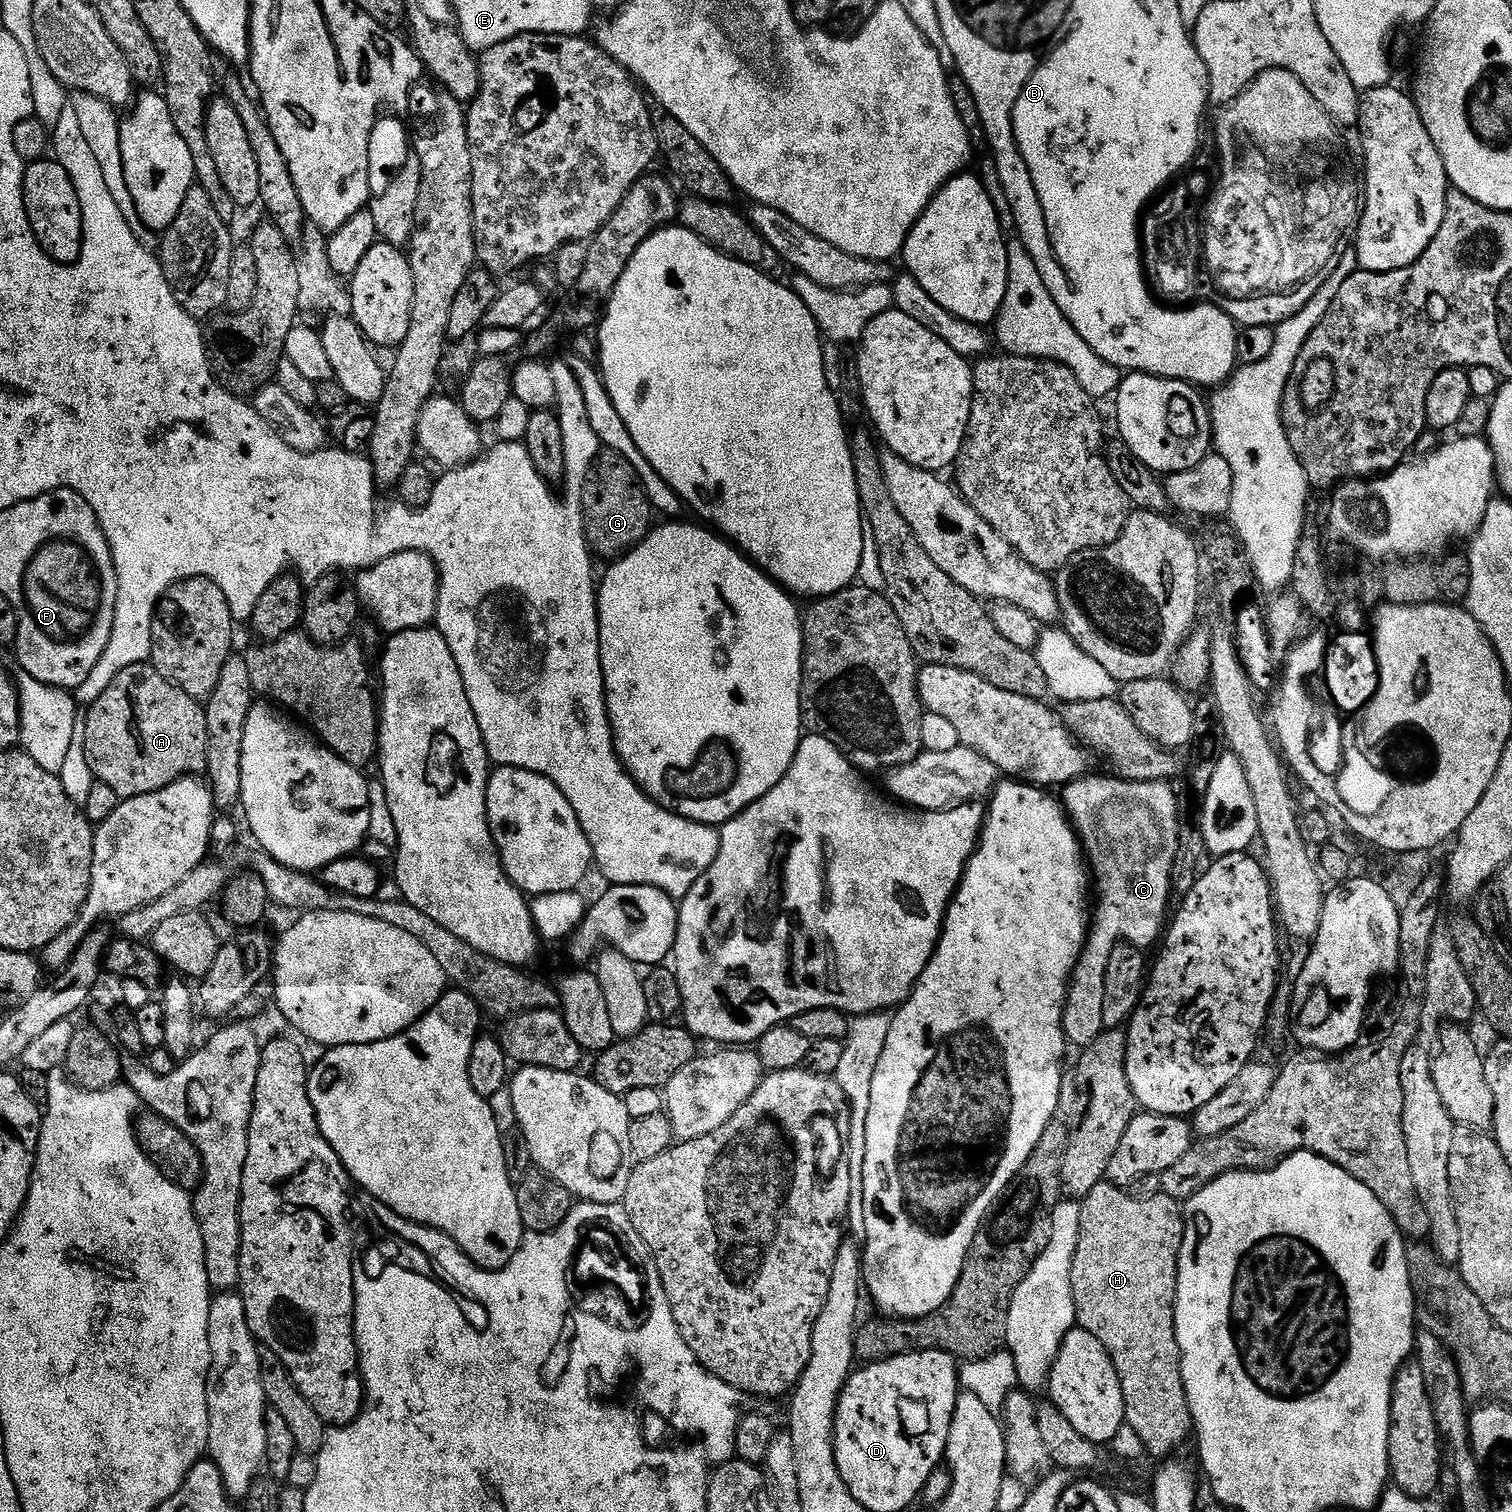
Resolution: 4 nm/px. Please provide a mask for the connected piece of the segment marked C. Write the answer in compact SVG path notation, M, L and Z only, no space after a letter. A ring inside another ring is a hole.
M1089 774L1080 780L1063 785L1062 803L1064 811L1072 821L1079 836L1094 881L1094 919L1088 930L1088 941L1076 960L1076 969L1068 986L1068 1002L1064 1006L1064 1038L1076 1050L1090 1046L1105 1031L1102 1022L1102 998L1106 986L1106 962L1110 962L1110 950L1118 943L1133 944L1141 950L1161 937L1169 915L1171 871L1174 867L1175 851L1178 850L1180 828L1180 801L1177 789L1162 780L1122 780L1115 775L1095 776Z

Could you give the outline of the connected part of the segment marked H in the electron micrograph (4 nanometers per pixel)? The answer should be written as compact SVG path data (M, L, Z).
M1103 1182L1090 1190L1088 1197L1081 1203L1080 1233L1078 1234L1078 1246L1074 1250L1074 1266L1070 1270L1070 1286L1074 1294L1074 1306L1076 1307L1076 1322L1084 1328L1110 1354L1110 1362L1114 1362L1114 1370L1118 1370L1118 1378L1122 1382L1122 1398L1124 1399L1124 1422L1142 1440L1142 1446L1149 1457L1172 1458L1184 1444L1184 1439L1193 1435L1192 1415L1186 1398L1186 1386L1182 1382L1182 1362L1180 1361L1180 1347L1176 1337L1176 1291L1178 1290L1178 1262L1182 1250L1182 1238L1184 1237L1184 1209L1181 1201L1163 1194L1156 1196L1131 1196L1131 1191L1120 1188L1116 1184Z

